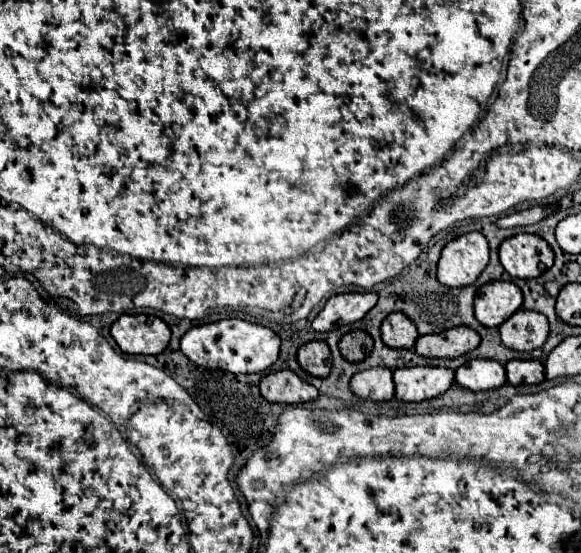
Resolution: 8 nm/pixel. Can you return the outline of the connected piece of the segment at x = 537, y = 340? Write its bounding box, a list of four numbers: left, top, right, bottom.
[500,309,548,351]

